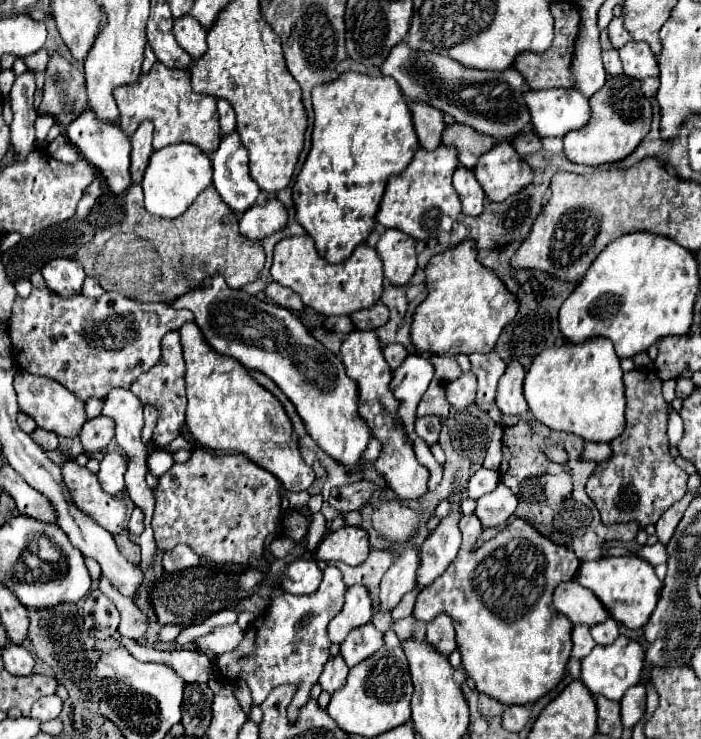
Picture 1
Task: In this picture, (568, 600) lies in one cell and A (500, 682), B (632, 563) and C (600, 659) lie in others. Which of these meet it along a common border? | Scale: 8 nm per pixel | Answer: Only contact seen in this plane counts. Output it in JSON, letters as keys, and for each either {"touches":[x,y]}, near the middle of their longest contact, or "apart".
{"A":{"touches":[553,593]},"B":{"touches":[594,595]},"C":"apart"}

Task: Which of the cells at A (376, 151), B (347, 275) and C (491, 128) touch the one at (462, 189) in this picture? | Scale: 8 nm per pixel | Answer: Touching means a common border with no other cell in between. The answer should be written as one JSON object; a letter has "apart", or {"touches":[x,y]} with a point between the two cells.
{"A":"apart","B":"apart","C":"apart"}

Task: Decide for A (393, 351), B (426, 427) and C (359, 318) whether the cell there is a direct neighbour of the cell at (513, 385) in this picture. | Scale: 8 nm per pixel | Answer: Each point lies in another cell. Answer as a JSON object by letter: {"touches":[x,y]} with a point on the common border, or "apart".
{"A":"apart","B":"apart","C":"apart"}

